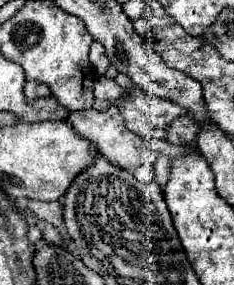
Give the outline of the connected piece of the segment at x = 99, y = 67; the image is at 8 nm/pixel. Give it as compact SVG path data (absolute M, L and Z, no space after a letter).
M94 42L92 48L90 48L90 63L93 72L97 76L102 76L110 64L110 60L106 58L106 52L104 52L104 46Z

